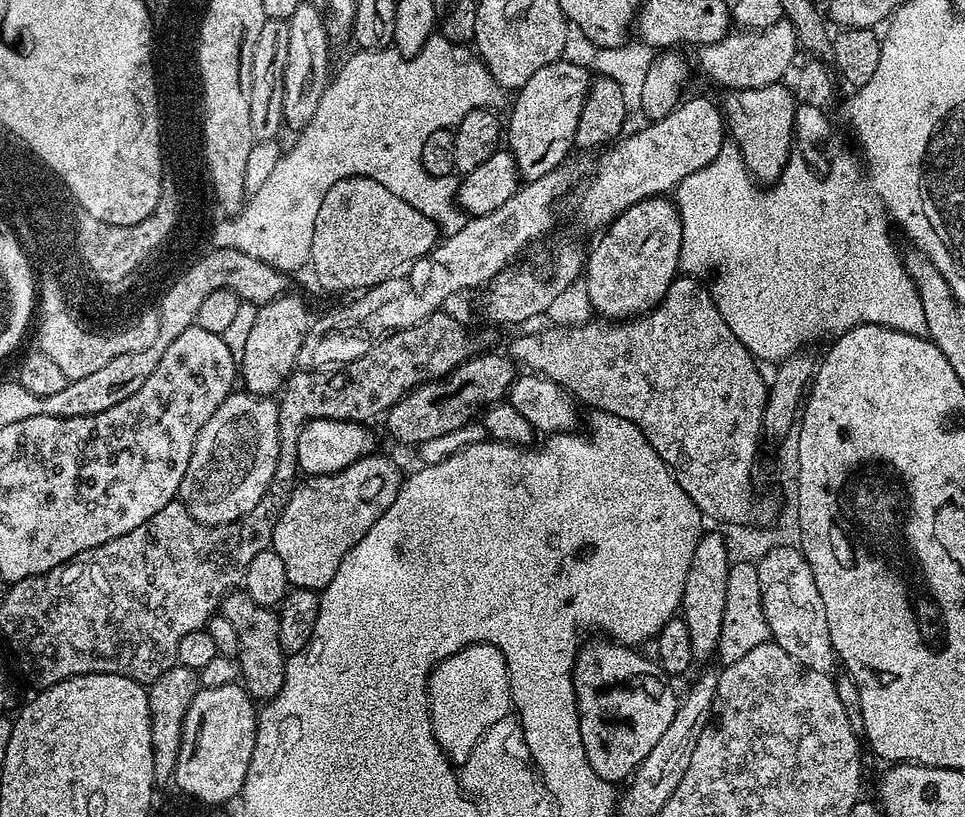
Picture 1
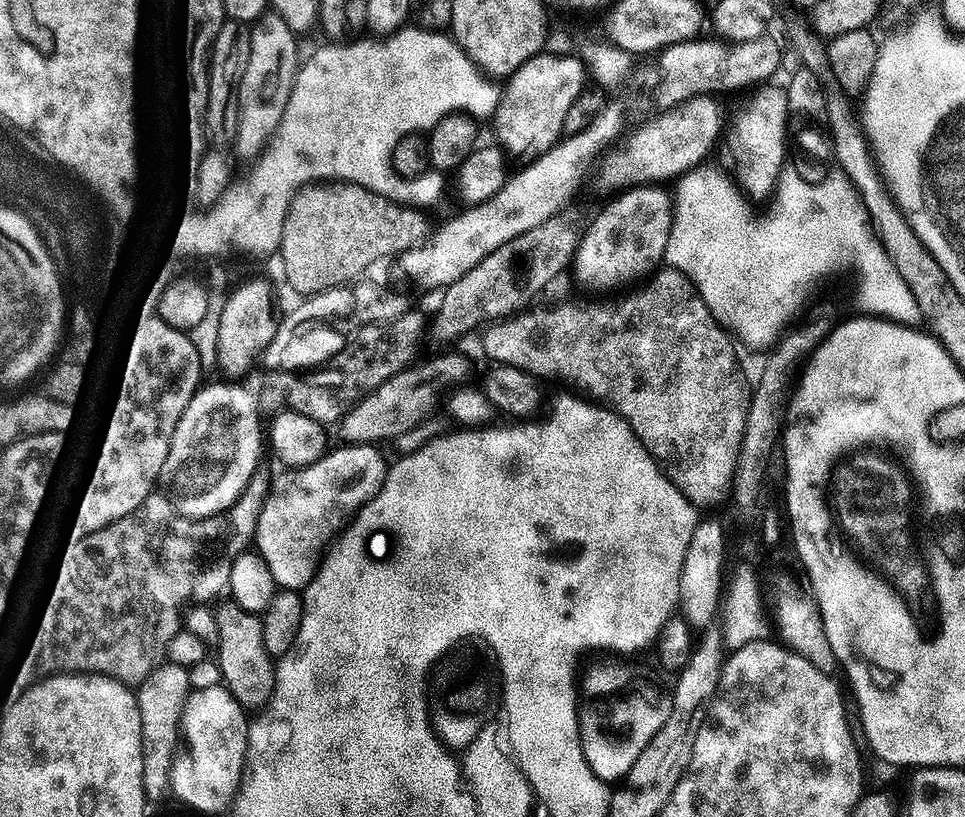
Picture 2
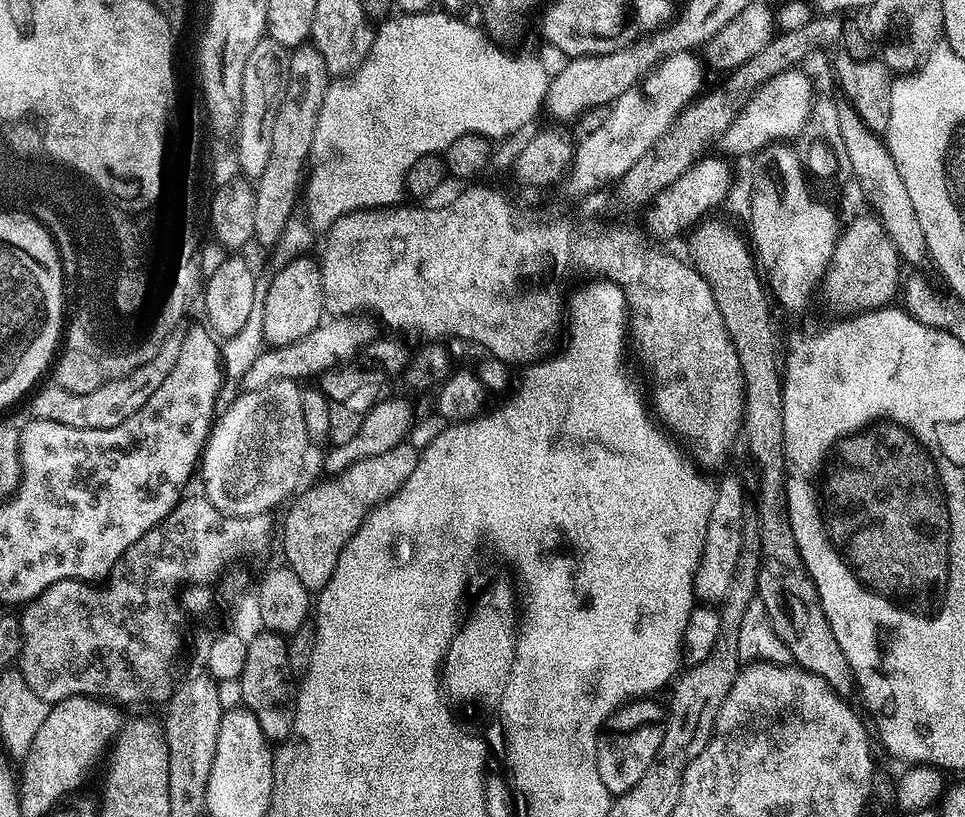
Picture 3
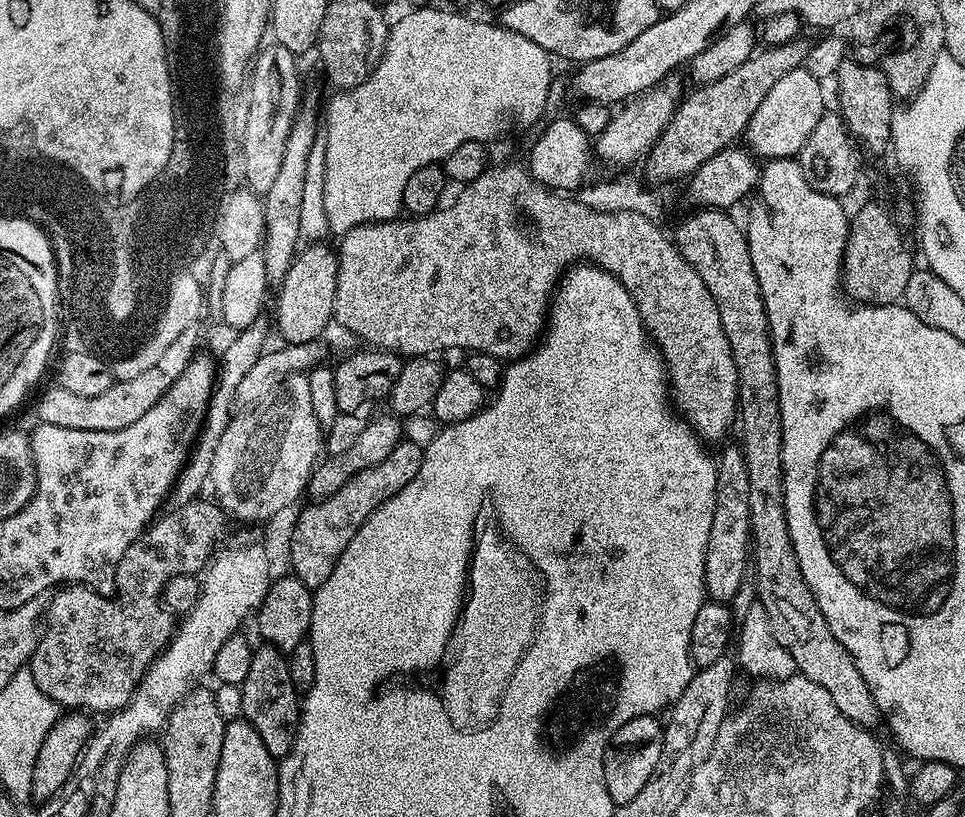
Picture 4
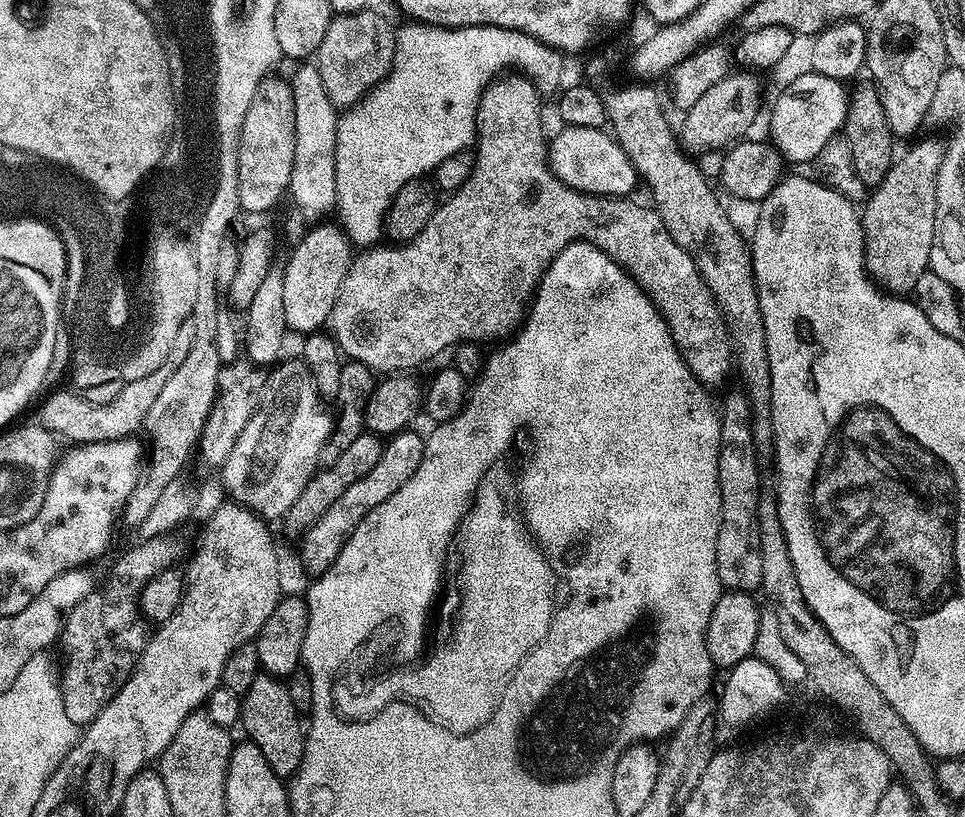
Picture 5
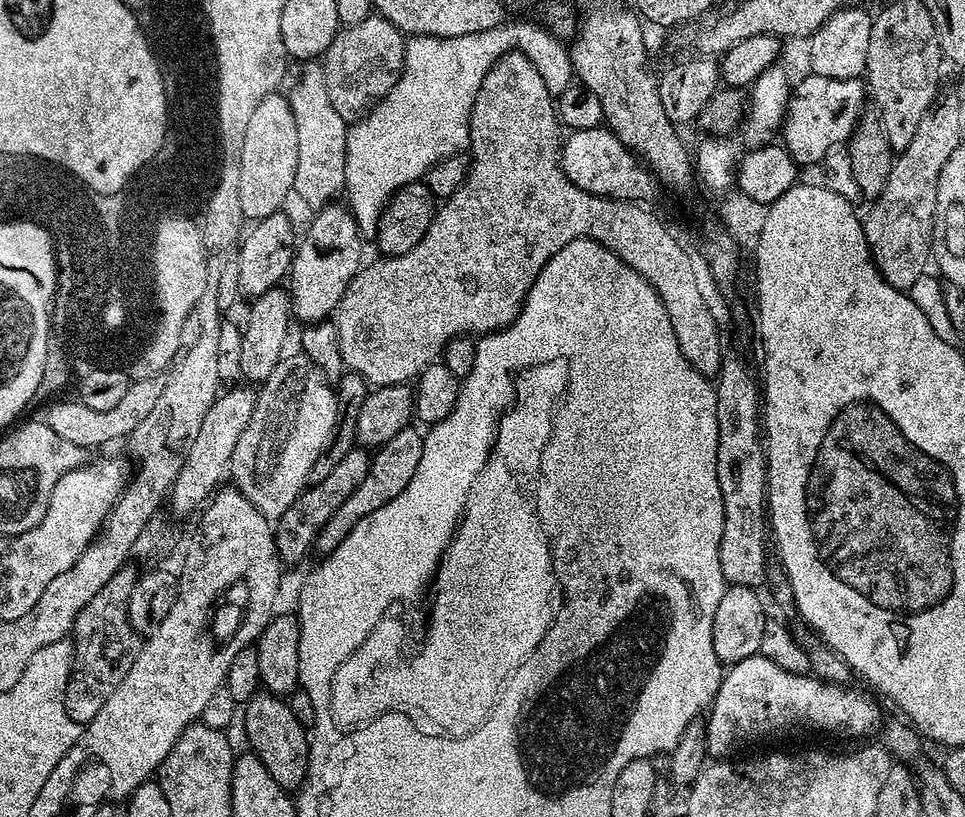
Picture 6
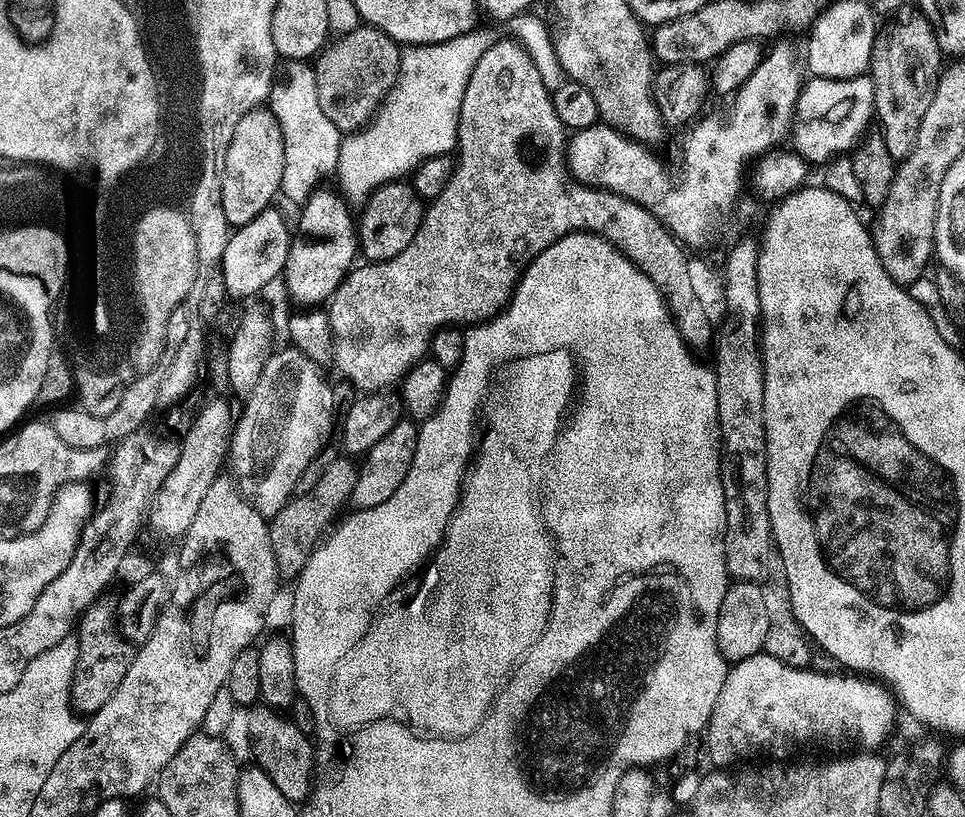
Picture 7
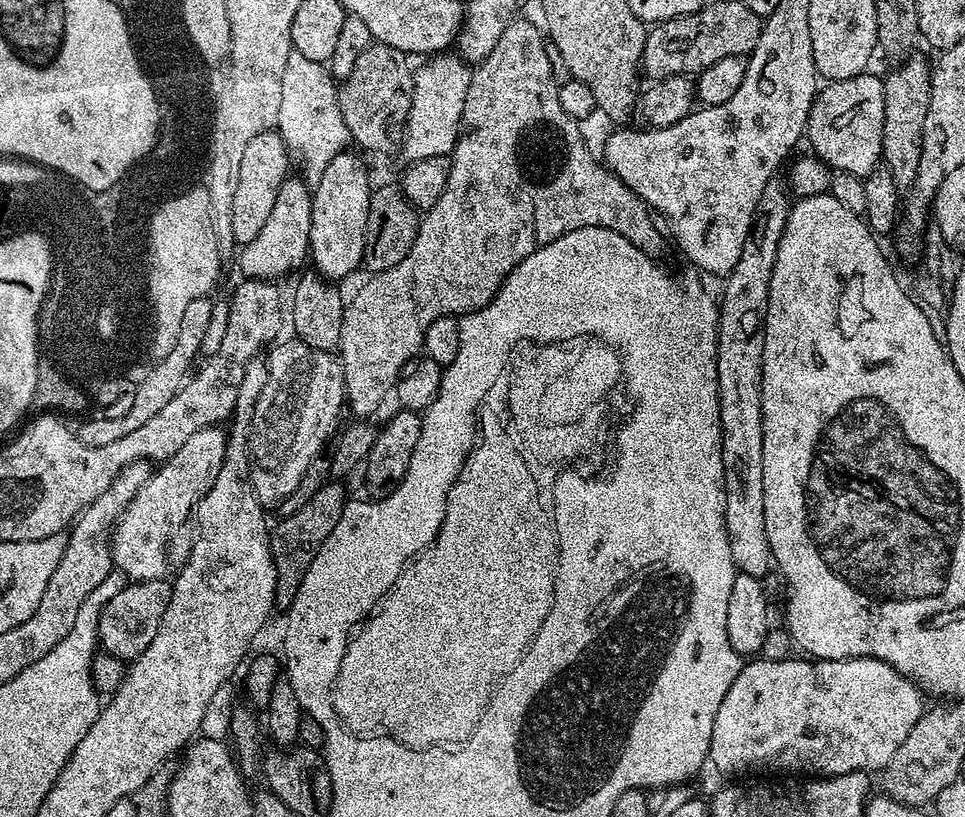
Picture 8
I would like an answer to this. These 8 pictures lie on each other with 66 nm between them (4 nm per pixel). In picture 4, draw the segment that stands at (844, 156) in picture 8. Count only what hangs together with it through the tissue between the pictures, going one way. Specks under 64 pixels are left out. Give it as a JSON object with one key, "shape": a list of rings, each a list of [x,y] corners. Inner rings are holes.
{"shape":[[[804,66],[790,70],[771,87],[761,105],[754,110],[746,129],[747,147],[757,157],[792,158],[802,150],[802,146],[820,125],[826,111],[821,81],[816,79]]]}

